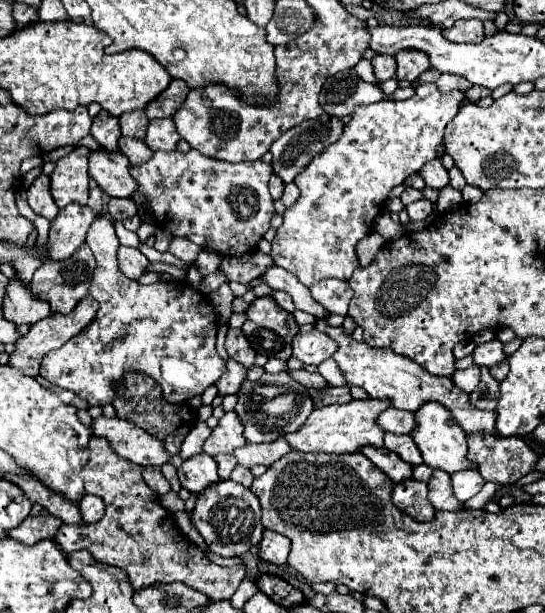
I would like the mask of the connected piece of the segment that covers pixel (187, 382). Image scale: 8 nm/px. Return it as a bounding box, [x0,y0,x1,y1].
[40,215,226,405]

